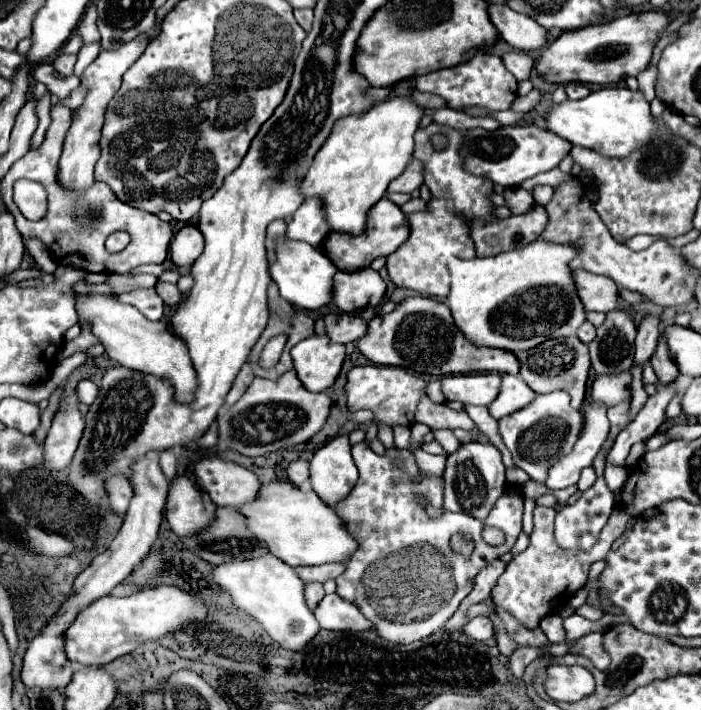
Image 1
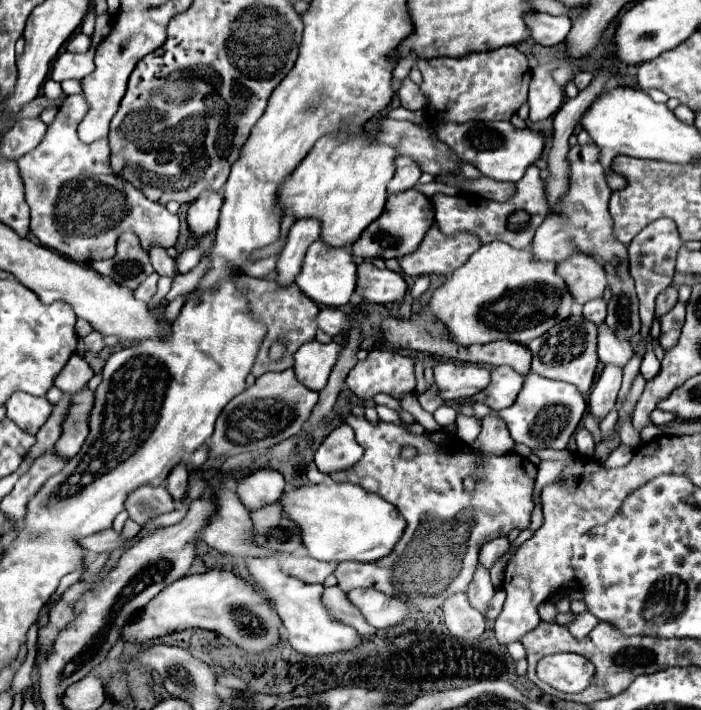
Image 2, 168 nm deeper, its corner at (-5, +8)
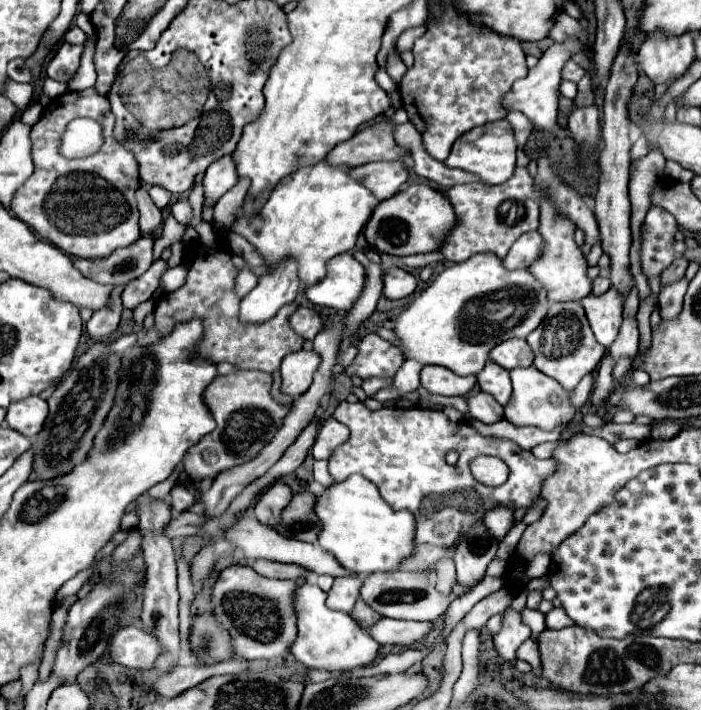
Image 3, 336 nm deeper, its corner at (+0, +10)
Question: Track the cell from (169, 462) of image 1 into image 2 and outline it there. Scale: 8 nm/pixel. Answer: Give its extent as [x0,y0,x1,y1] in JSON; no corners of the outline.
[166,464,188,500]

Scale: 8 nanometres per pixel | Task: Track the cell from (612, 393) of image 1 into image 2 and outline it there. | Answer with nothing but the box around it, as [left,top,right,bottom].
[598,322,632,366]

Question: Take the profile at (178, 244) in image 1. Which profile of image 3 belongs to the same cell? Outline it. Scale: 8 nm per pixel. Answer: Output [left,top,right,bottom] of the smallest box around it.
[203,154,237,206]

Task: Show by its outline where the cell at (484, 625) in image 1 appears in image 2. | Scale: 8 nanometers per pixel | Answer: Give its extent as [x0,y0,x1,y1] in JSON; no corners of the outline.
[466,564,494,614]

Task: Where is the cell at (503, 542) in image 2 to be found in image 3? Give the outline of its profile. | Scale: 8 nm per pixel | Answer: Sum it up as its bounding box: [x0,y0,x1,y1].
[483,508,513,540]

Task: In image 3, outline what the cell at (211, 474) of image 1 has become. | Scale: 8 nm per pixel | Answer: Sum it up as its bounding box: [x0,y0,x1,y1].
[253,480,293,526]

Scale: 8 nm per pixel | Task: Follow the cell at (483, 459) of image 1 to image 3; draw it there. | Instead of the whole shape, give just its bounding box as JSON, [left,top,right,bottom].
[467,392,503,424]

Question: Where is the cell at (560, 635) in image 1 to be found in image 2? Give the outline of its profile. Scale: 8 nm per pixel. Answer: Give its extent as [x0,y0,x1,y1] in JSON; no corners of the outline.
[538,602,556,622]

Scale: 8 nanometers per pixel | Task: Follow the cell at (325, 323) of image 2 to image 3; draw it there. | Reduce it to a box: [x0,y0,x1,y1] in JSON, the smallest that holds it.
[289,308,323,340]

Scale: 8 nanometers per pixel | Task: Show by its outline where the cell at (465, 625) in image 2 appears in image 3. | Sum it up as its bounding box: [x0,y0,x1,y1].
[435,560,455,594]

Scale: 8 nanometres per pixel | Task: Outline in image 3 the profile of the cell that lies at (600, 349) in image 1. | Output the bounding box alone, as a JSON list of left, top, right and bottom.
[595,46,637,300]

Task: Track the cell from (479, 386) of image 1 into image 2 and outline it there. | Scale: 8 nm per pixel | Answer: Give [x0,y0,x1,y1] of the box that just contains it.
[434,362,490,400]

